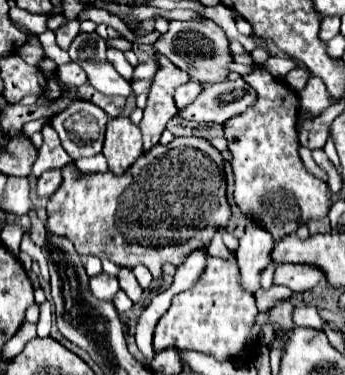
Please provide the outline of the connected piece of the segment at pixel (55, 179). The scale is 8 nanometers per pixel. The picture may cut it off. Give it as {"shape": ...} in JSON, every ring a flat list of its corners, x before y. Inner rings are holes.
{"shape":[[49,170,41,178,37,178,37,196,39,198,49,198,61,184,61,172,59,170]]}

